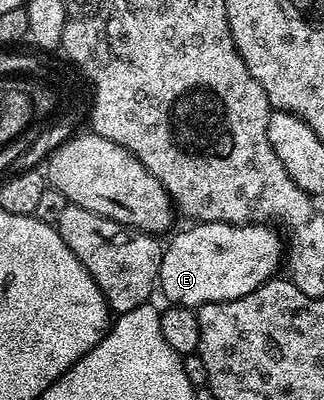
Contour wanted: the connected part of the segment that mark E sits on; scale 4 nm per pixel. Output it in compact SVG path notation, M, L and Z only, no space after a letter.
M202 221L188 227L190 229L182 233L172 234L173 242L164 246L161 255L161 269L157 272L159 293L166 297L169 305L185 305L188 309L197 309L207 303L238 301L243 295L258 289L264 281L274 280L278 276L277 268L280 265L282 268L283 237L272 224L232 225Z

